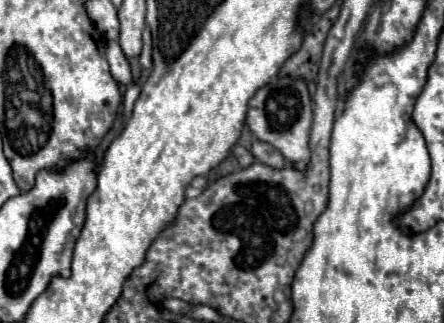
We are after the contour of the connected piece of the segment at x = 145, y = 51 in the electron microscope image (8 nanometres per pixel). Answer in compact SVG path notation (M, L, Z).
M148 28L143 31L142 42L142 54L138 57L138 63L142 68L150 70L152 68L152 36L150 36Z

